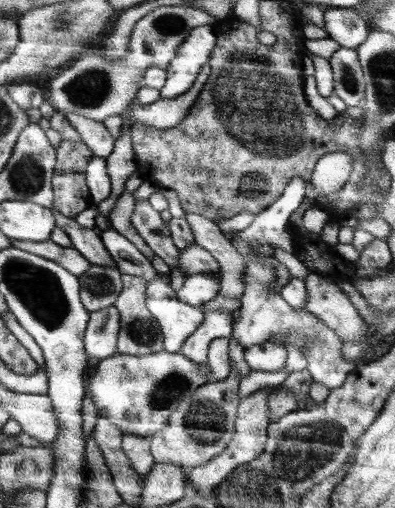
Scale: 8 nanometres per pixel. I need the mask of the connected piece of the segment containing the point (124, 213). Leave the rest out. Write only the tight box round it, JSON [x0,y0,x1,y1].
[109,189,156,261]

